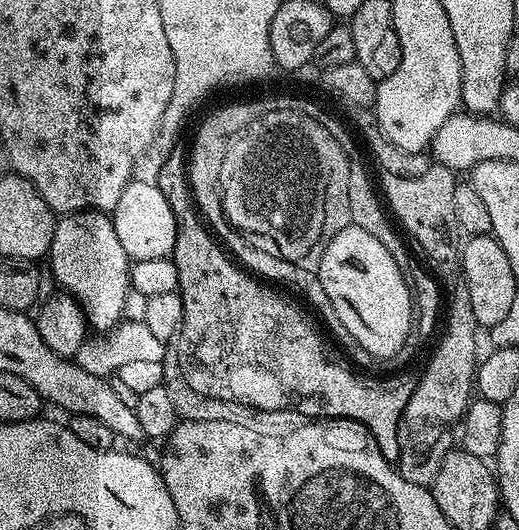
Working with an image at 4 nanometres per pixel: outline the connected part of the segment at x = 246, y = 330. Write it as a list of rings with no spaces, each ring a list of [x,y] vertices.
[[[175,147],[158,165],[157,177],[161,194],[165,194],[165,202],[169,202],[175,215],[173,259],[179,279],[178,294],[183,303],[183,327],[177,337],[177,357],[185,382],[198,396],[209,400],[224,400],[247,408],[260,408],[263,412],[283,412],[288,408],[291,412],[300,412],[303,418],[355,420],[365,426],[369,434],[373,434],[384,458],[398,461],[401,443],[399,423],[403,416],[408,415],[407,407],[409,398],[413,398],[416,377],[387,376],[384,380],[374,380],[371,374],[350,372],[345,365],[327,360],[318,334],[303,321],[302,314],[289,301],[282,300],[271,289],[274,287],[244,271],[209,231],[193,203],[187,178],[188,159],[188,153],[184,149],[182,152],[182,147]]]

